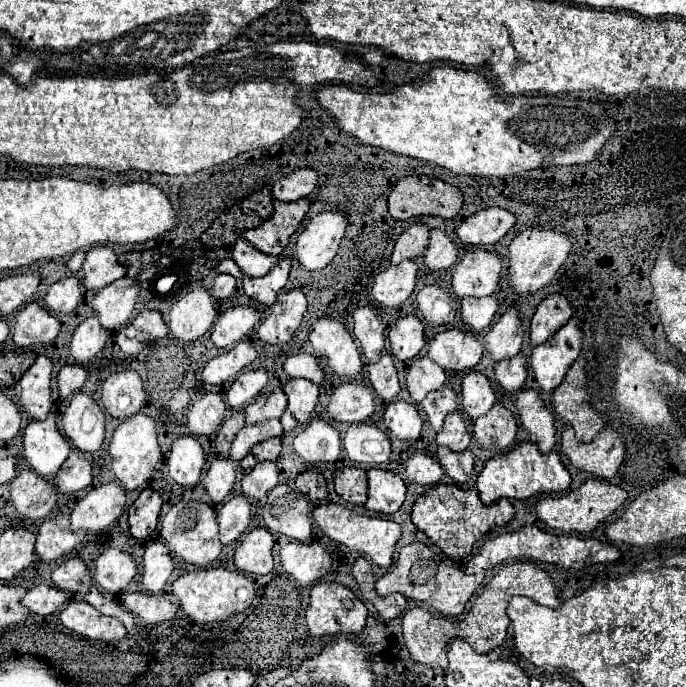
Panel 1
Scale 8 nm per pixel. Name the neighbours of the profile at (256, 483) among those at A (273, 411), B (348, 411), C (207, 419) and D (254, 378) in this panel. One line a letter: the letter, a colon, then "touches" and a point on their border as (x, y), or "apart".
A: apart
B: apart
C: apart
D: apart

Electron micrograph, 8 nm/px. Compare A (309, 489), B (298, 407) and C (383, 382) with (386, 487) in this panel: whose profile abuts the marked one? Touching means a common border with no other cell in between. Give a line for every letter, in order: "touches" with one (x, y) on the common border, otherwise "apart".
A: apart
B: apart
C: apart

